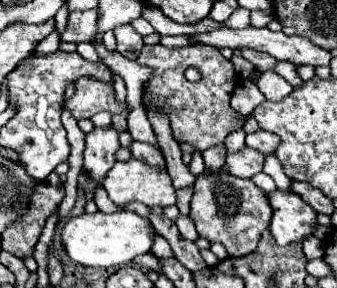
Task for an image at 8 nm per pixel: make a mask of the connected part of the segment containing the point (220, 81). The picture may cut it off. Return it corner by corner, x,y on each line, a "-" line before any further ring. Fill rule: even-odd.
203,43
181,49
169,49
163,45
145,45
141,49
137,63
155,69
153,77
147,81
149,97
153,97
157,107
169,111
173,135
179,143
189,143
197,151
205,151
213,145
221,145
231,131
243,127
245,117
233,111
229,105
231,93
237,85
237,73
233,69
233,63
225,59
219,53
219,49
-
191,65
197,67
203,75
203,79
197,83
189,83
183,77
183,71

